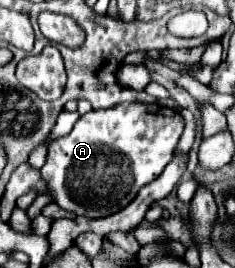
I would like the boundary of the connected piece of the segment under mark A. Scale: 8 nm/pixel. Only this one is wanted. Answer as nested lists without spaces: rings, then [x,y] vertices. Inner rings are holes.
[[[122,102],[106,110],[90,110],[78,118],[68,136],[50,144],[46,164],[40,172],[60,208],[88,218],[110,216],[130,204],[142,186],[164,172],[172,162],[172,152],[182,130],[182,114],[156,102]]]

